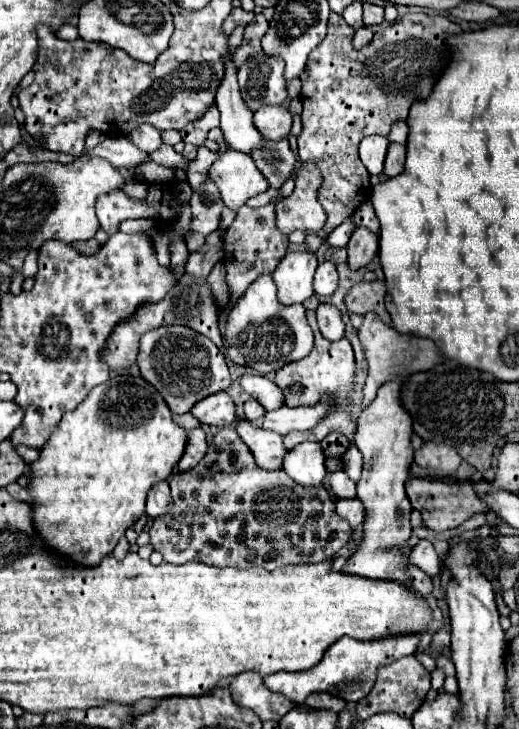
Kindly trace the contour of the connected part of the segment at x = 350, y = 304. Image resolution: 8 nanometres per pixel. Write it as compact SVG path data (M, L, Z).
M381 280L355 284L345 296L345 304L347 304L347 310L353 314L363 316L367 312L375 312L377 316L387 320L387 324L391 324L389 312L385 310L385 282Z

